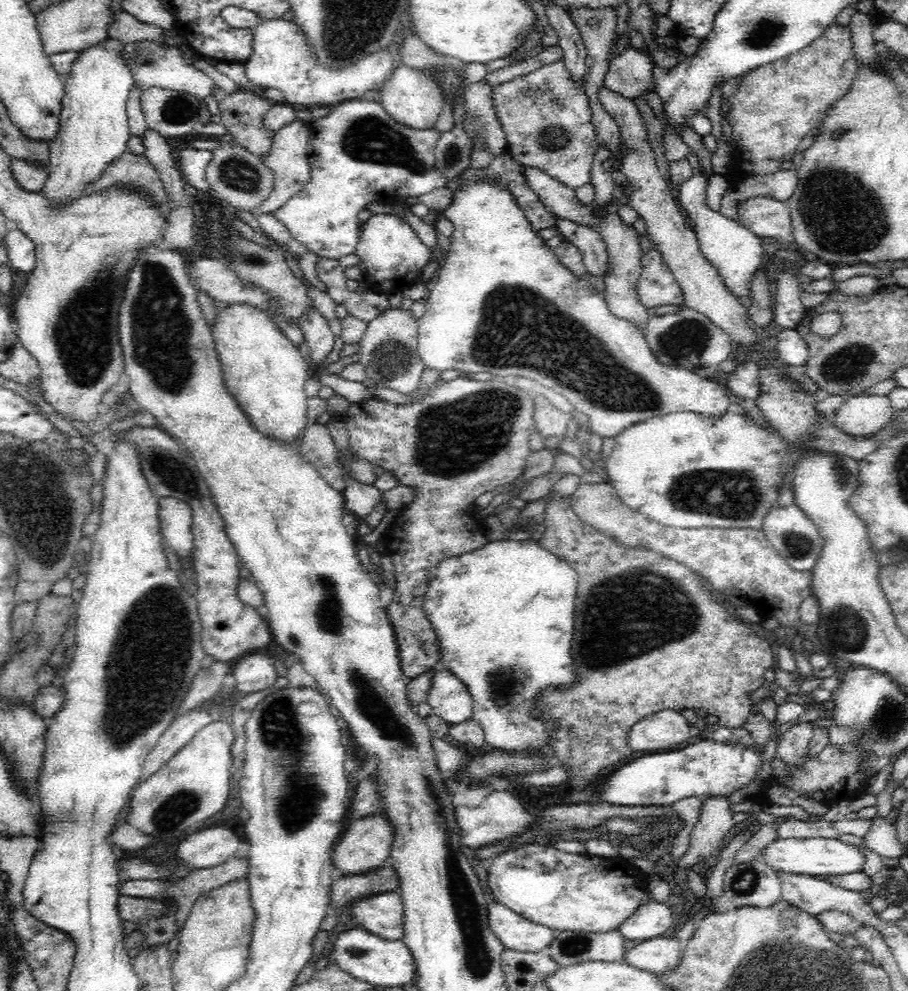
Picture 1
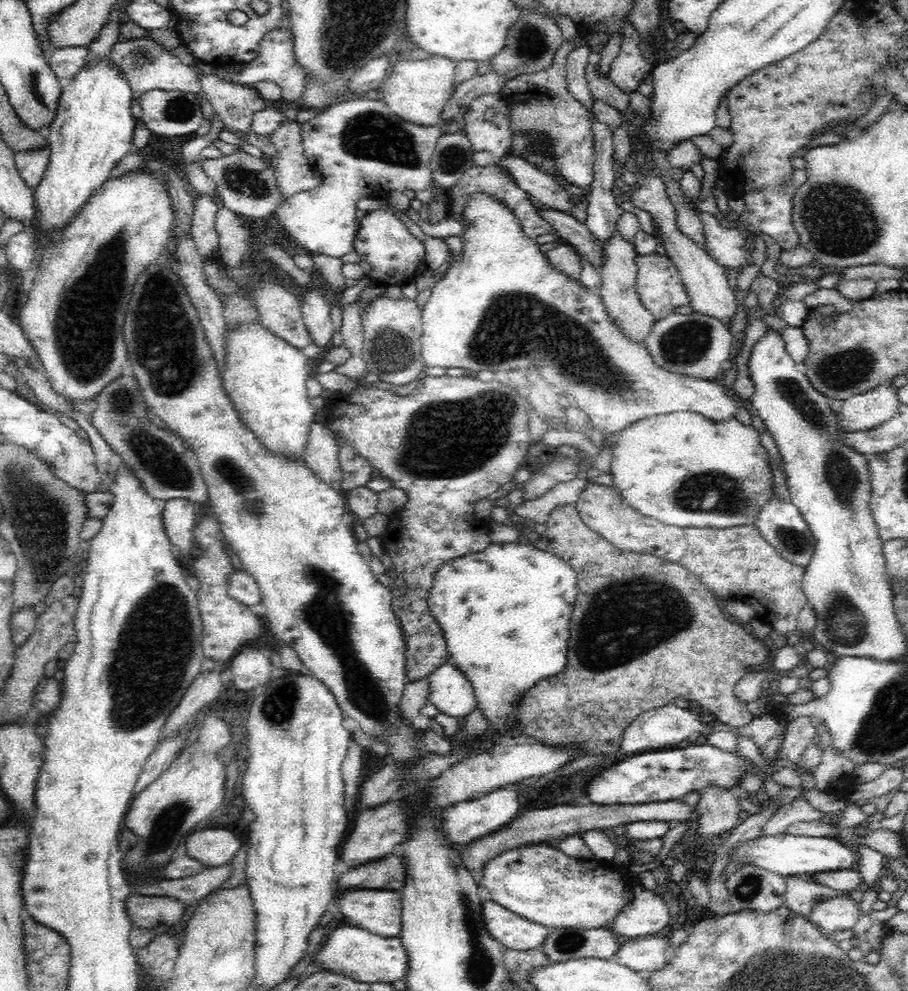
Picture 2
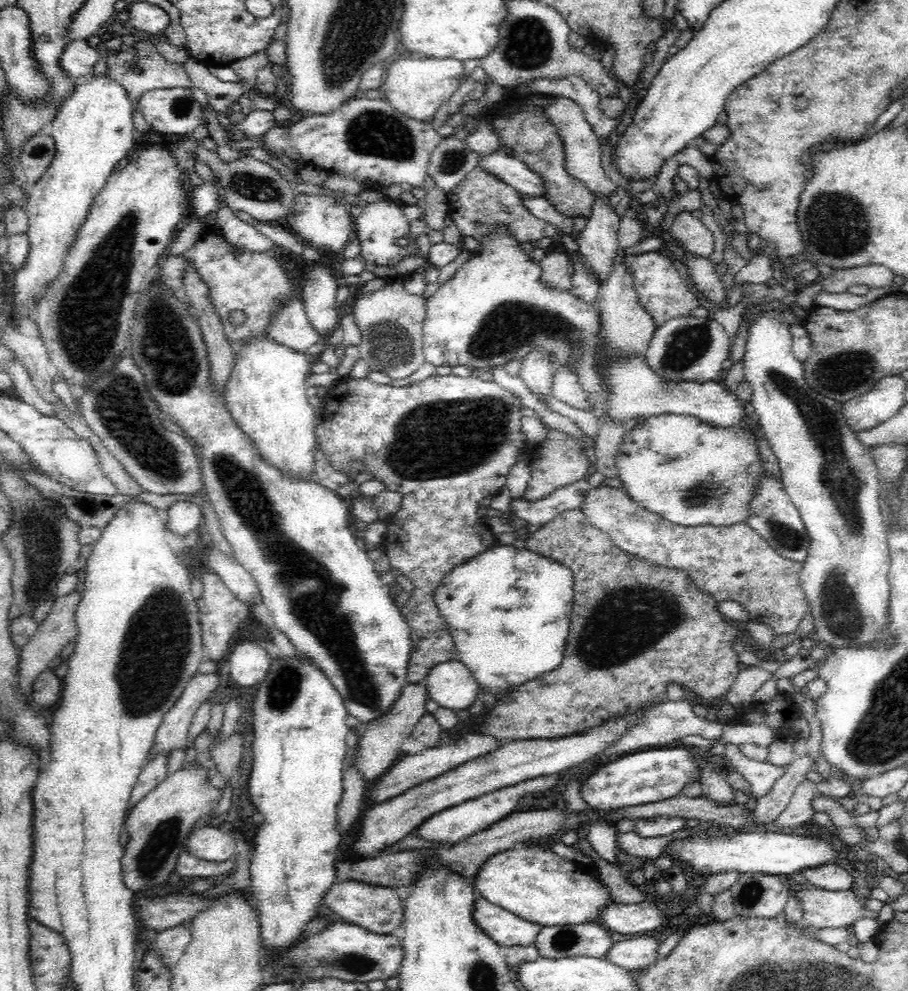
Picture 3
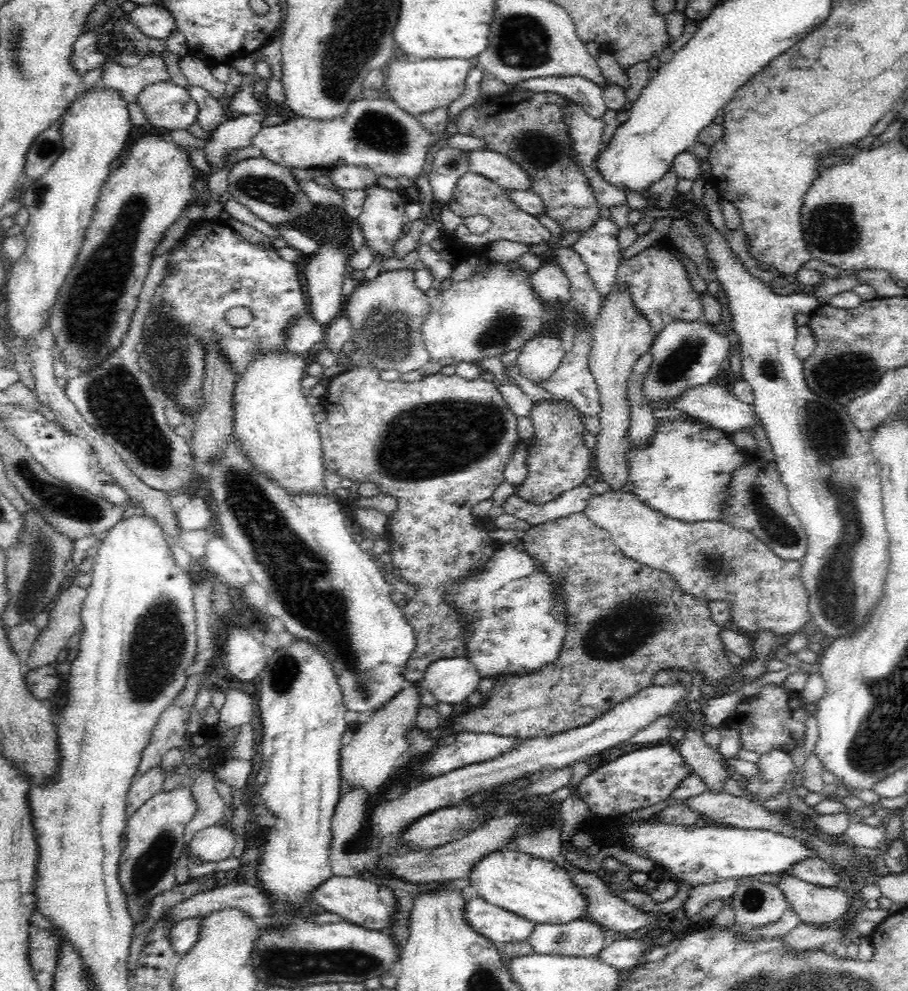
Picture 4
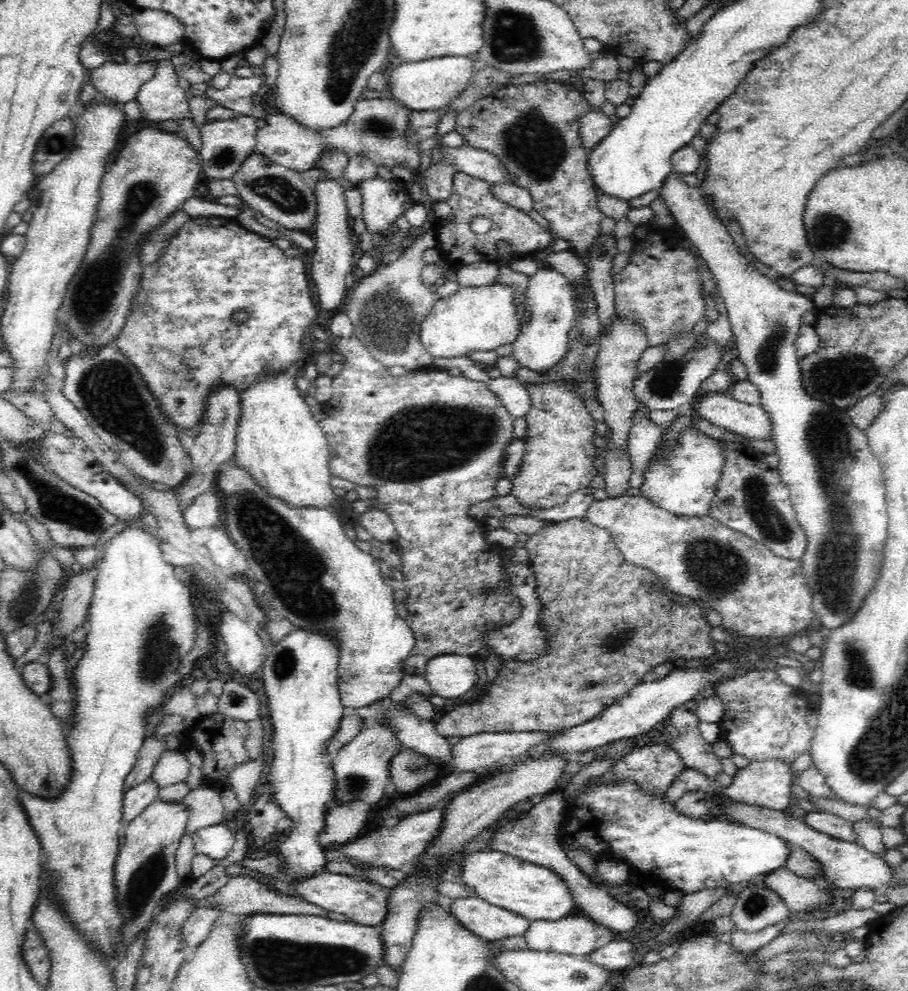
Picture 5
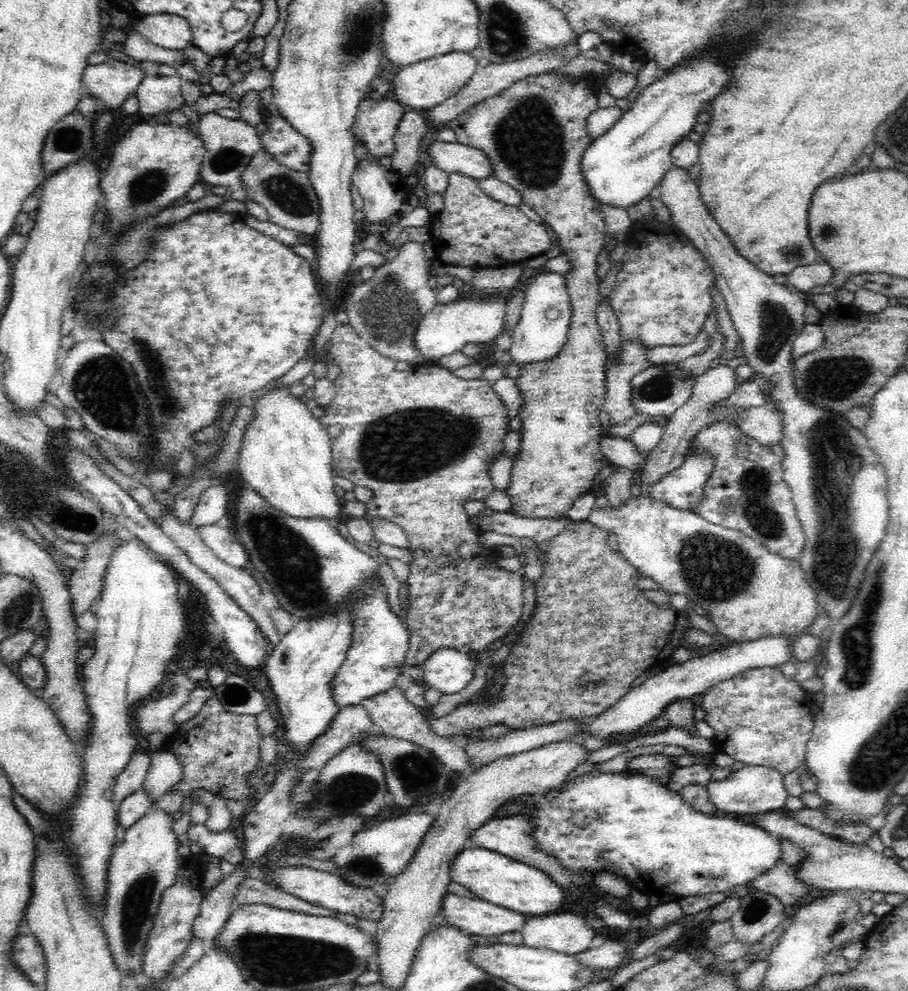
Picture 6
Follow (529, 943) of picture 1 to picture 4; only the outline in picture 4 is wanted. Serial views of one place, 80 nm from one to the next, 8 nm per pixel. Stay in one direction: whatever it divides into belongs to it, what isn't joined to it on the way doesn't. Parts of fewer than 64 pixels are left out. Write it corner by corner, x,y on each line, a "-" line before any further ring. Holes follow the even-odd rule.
481,897
465,900
462,915
474,931
490,939
498,947
506,942
527,940
534,928
533,922
506,909
493,906

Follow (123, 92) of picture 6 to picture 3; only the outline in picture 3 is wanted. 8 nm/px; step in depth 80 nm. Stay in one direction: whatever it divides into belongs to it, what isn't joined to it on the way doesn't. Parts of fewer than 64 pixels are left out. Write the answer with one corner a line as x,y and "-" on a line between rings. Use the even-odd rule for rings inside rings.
138,43
135,48
138,52
133,52
134,55
144,54
144,64
134,68
112,64
107,67
106,74
107,78
126,89
131,101
138,102
144,92
153,89
192,88
182,65
168,63
151,45

